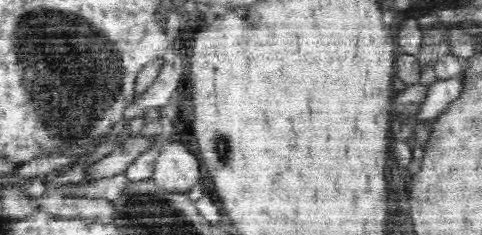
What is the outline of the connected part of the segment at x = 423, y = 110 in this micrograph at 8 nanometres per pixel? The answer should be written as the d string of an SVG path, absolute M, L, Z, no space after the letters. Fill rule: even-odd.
M464 72L452 77L452 79L437 79L428 87L426 97L421 103L420 113L413 117L413 120L416 123L429 123L432 126L438 116L446 112L449 103L459 96L464 82Z

